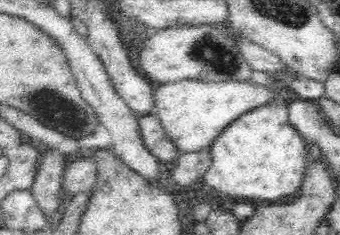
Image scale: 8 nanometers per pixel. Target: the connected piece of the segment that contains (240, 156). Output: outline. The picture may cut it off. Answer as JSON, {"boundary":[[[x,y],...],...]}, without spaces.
{"boundary":[[[264,105],[241,115],[215,139],[210,147],[213,162],[204,174],[205,181],[222,195],[251,201],[275,201],[297,195],[306,175],[309,146],[289,122],[288,106]]]}

